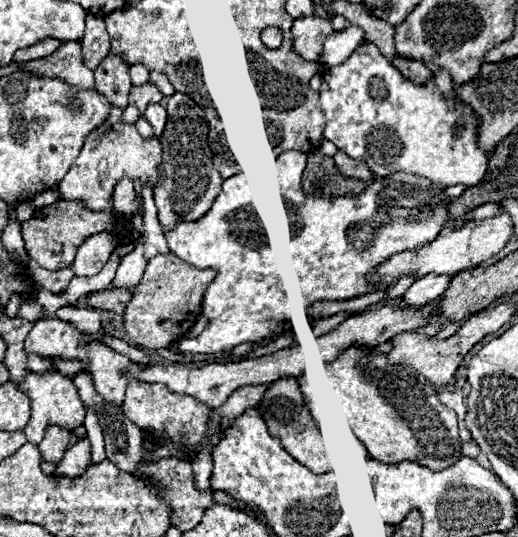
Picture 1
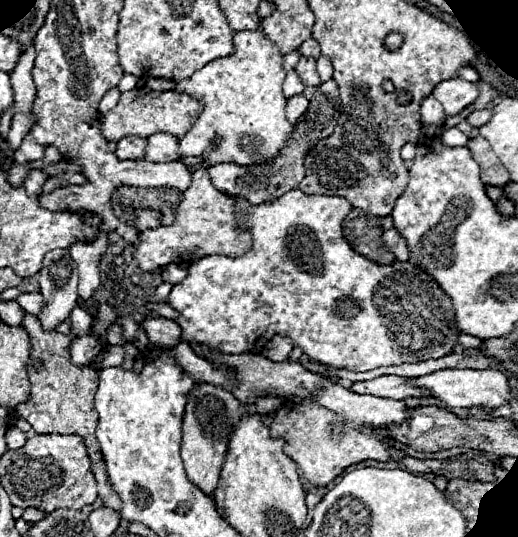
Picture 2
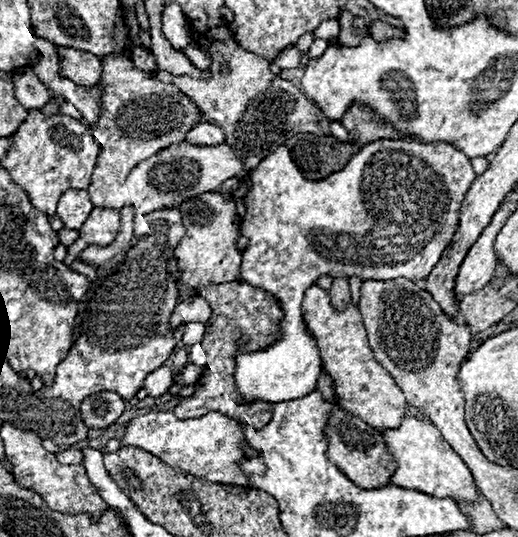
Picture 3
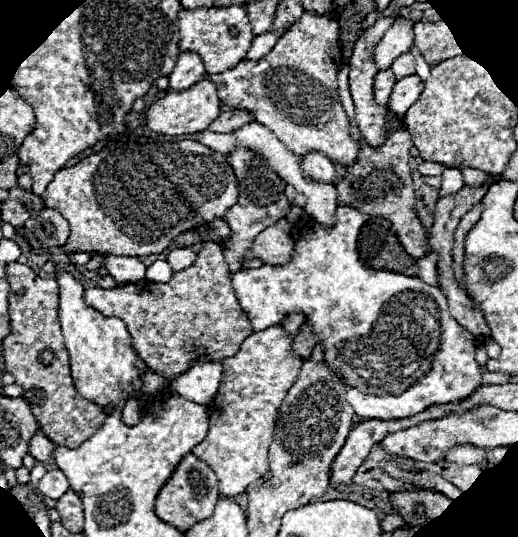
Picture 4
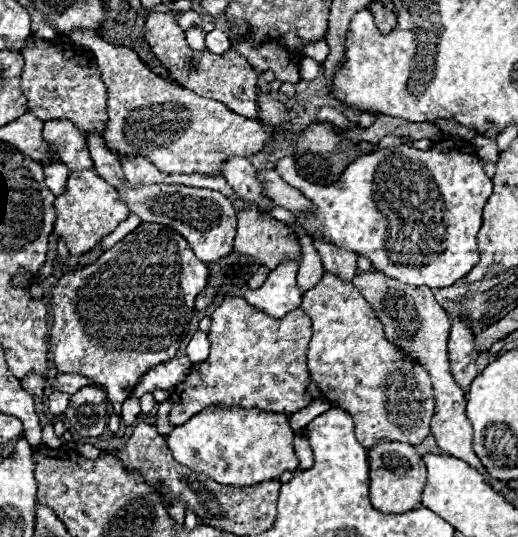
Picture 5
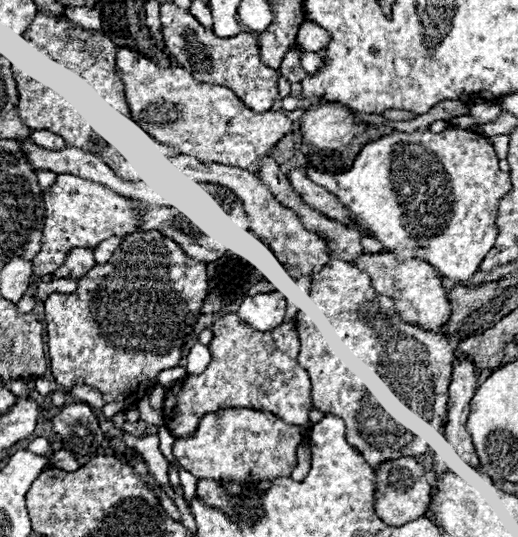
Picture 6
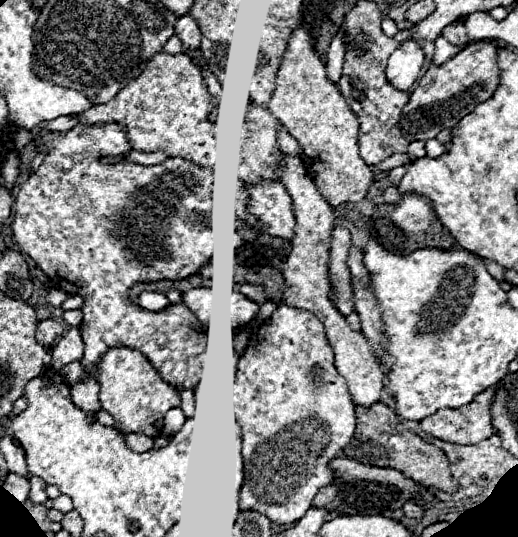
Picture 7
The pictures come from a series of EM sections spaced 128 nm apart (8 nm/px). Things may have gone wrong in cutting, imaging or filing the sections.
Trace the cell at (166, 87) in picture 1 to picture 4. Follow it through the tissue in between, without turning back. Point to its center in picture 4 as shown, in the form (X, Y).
(398, 39)

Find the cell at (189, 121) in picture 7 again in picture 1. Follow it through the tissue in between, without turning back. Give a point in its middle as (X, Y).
(90, 260)

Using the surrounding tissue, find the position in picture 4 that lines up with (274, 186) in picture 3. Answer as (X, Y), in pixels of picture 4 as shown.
(328, 236)

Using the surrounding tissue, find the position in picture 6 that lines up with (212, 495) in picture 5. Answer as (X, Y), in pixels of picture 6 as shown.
(209, 498)

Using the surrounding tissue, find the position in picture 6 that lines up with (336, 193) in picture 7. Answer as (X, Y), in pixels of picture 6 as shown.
(259, 162)

